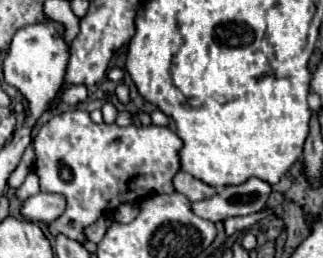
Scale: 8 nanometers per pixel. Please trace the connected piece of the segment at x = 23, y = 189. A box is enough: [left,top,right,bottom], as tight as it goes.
[16,172,40,200]

